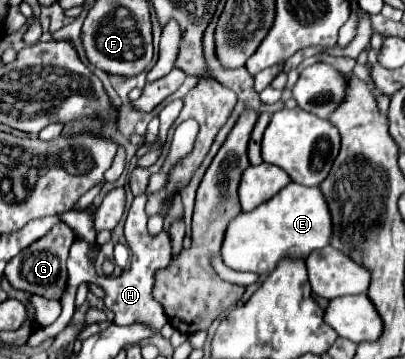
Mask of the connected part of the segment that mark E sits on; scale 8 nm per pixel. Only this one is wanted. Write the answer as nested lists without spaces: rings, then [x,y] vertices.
[[[289,183],[273,199],[261,203],[249,213],[239,213],[225,229],[221,259],[233,271],[251,271],[257,275],[271,273],[275,263],[289,255],[305,259],[311,251],[329,245],[331,217],[319,187]]]

